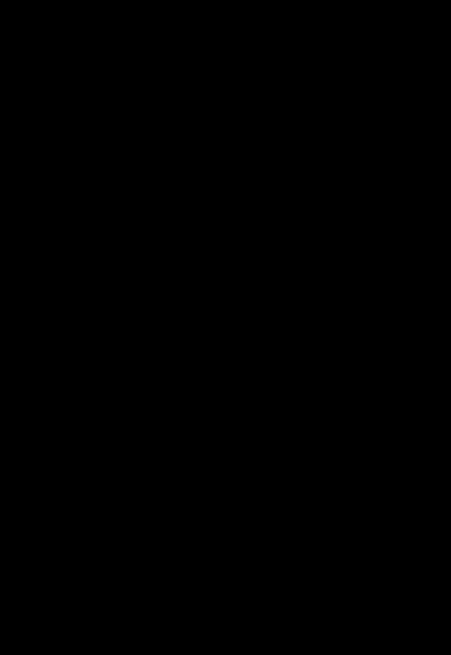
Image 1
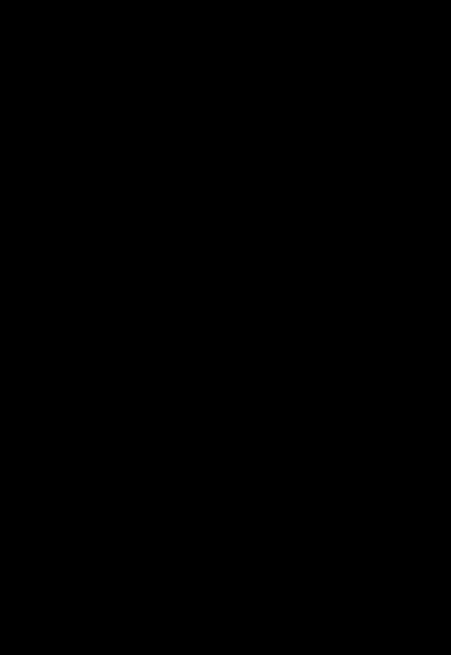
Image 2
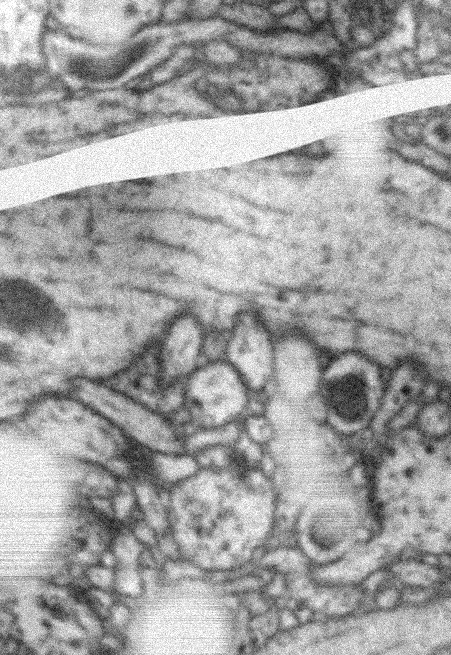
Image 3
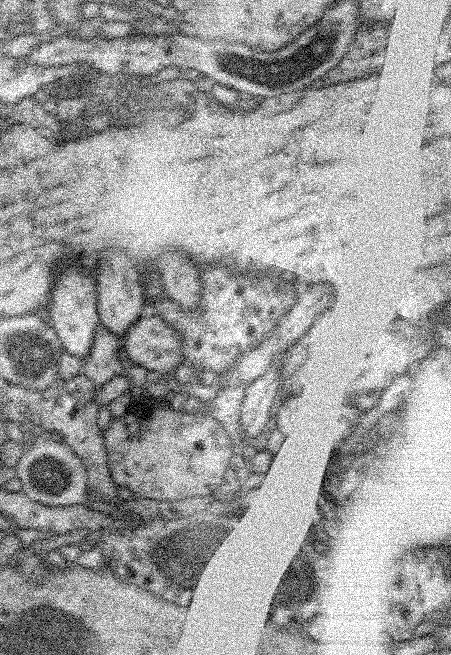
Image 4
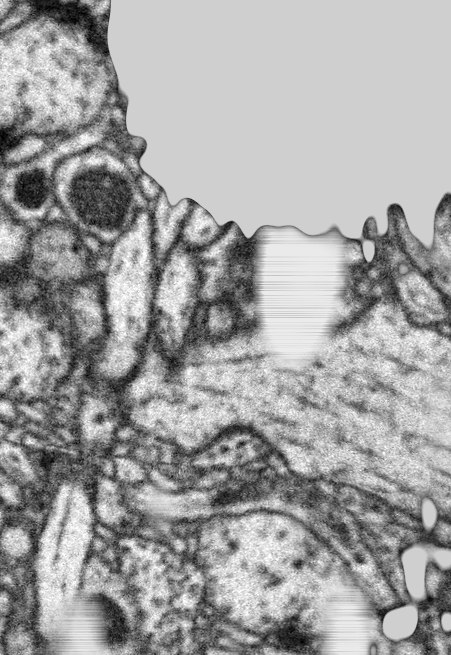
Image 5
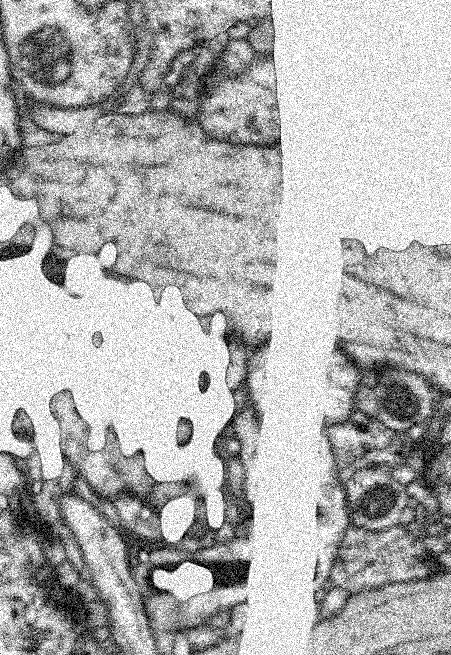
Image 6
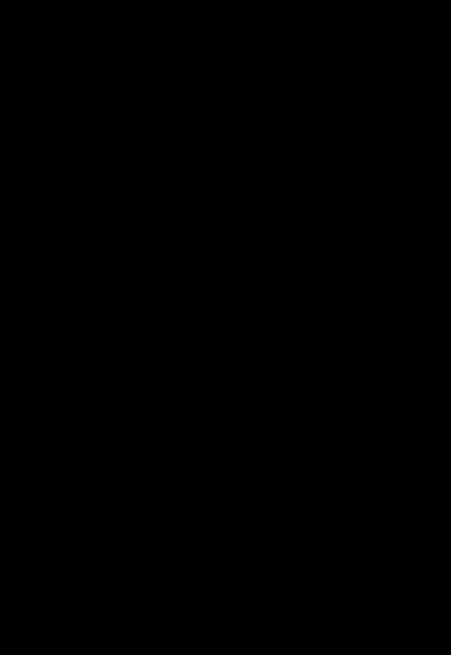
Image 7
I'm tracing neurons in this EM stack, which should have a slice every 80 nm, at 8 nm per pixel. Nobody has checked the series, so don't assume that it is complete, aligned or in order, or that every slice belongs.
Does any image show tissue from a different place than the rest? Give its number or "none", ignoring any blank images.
none

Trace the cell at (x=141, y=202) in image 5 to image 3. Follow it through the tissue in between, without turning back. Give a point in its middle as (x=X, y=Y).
(x=352, y=387)

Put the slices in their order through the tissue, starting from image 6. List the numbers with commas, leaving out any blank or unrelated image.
6, 3, 4, 5

